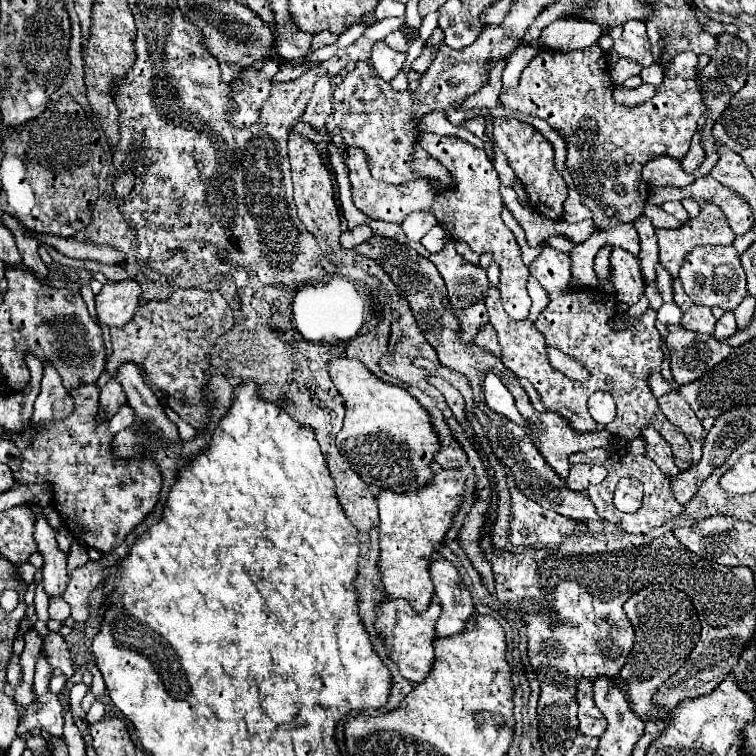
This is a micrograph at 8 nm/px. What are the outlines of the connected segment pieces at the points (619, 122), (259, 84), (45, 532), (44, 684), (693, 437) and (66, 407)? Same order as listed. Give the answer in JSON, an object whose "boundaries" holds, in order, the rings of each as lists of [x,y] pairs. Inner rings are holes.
{"boundaries":[[[[599,43],[569,53],[555,53],[543,49],[523,69],[519,87],[513,91],[501,91],[501,105],[517,109],[527,115],[543,117],[569,147],[569,173],[573,175],[575,189],[587,209],[593,211],[593,221],[633,223],[643,215],[647,201],[647,185],[641,177],[641,169],[657,155],[671,155],[681,159],[697,131],[697,121],[705,113],[705,103],[697,85],[697,55],[679,53],[665,71],[661,87],[651,101],[639,107],[625,107],[611,97],[613,81],[609,79],[607,59]],[[633,155],[633,163],[627,165],[625,157]],[[623,185],[625,195],[615,193],[615,187]],[[615,207],[617,215],[607,217],[605,209]]],[[[265,57],[249,67],[239,69],[239,77],[231,81],[231,103],[235,105],[227,119],[235,127],[247,127],[257,121],[261,107],[265,105],[275,73],[281,69],[285,59]]],[[[41,509],[35,513],[35,541],[43,557],[43,583],[49,597],[63,595],[67,587],[67,555],[59,549],[55,541],[55,529]]],[[[43,657],[37,659],[37,667],[35,667],[35,695],[45,695],[49,691],[49,679],[51,679],[51,667],[47,665],[47,661]]],[[[669,393],[659,398],[659,407],[665,413],[665,417],[685,433],[693,449],[693,461],[697,463],[701,459],[703,437],[701,437],[701,421],[693,413],[693,409],[677,393]]],[[[45,363],[45,373],[41,379],[41,391],[35,401],[33,423],[49,421],[49,419],[65,419],[73,411],[73,397],[61,385],[61,377],[53,369],[53,365]]]]}

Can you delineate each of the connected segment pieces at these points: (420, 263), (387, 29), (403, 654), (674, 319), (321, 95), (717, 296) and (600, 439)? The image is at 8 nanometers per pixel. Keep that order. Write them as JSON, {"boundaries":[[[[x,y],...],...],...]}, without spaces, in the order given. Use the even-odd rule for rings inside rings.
{"boundaries":[[[[373,233],[373,237],[357,247],[353,247],[357,253],[373,259],[377,265],[381,265],[385,269],[385,273],[391,277],[391,281],[395,283],[399,295],[409,301],[409,307],[413,311],[413,317],[417,321],[417,327],[421,329],[421,333],[427,337],[429,345],[437,351],[437,357],[441,361],[441,365],[463,373],[469,381],[471,387],[483,387],[483,375],[485,373],[497,373],[497,377],[507,385],[507,387],[515,387],[519,385],[517,375],[511,373],[499,357],[495,357],[493,353],[477,347],[475,343],[471,345],[463,345],[459,339],[459,323],[457,317],[453,313],[453,309],[449,307],[449,299],[447,299],[447,289],[443,279],[439,277],[439,271],[435,269],[435,265],[431,265],[429,259],[421,257],[415,249],[411,249],[409,245],[401,245],[393,239],[387,239],[383,235]]],[[[405,15],[377,21],[373,27],[367,27],[367,31],[363,33],[363,37],[365,37],[365,39],[369,39],[369,41],[383,41],[388,34],[400,29],[404,24],[404,21]]],[[[383,599],[375,607],[375,629],[379,633],[379,639],[385,645],[391,661],[401,671],[401,675],[411,683],[423,681],[423,677],[427,677],[433,665],[431,641],[435,639],[435,621],[439,619],[439,613],[441,613],[441,607],[435,599],[423,613],[415,613],[411,605],[403,599]]],[[[663,303],[657,311],[657,319],[663,323],[663,325],[679,325],[681,323],[681,309],[675,305],[675,303]]],[[[321,77],[315,83],[313,95],[307,103],[307,109],[303,113],[303,121],[309,123],[315,131],[321,131],[325,127],[325,119],[331,115],[331,81],[327,77]]],[[[699,245],[697,249],[693,249],[689,253],[689,257],[685,257],[683,267],[679,271],[679,279],[683,281],[683,289],[685,289],[685,293],[691,297],[691,301],[695,305],[707,305],[707,307],[719,305],[725,311],[733,311],[743,301],[743,297],[747,295],[745,271],[743,271],[743,265],[739,261],[739,253],[733,247]],[[699,273],[705,279],[703,285],[697,283]]],[[[545,411],[537,416],[526,418],[535,425],[537,431],[549,431],[539,439],[539,451],[553,467],[553,471],[563,479],[569,473],[569,457],[573,453],[589,451],[595,447],[609,447],[611,443],[611,435],[607,431],[579,433],[559,413]]]]}

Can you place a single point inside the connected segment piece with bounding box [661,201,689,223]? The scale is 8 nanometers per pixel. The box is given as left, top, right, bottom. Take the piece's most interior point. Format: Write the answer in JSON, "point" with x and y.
{"point":[674,208]}

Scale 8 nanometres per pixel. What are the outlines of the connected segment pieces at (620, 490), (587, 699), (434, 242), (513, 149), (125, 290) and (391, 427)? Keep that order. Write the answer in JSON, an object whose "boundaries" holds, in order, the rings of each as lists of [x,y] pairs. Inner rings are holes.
{"boundaries":[[[[621,479],[615,491],[615,507],[631,513],[641,507],[641,483],[635,479]]],[[[581,679],[577,683],[577,693],[575,699],[579,703],[579,733],[581,735],[591,735],[591,737],[601,737],[603,731],[607,729],[607,721],[603,713],[597,709],[593,703],[593,691],[591,691],[591,681]]],[[[435,225],[435,227],[421,239],[421,245],[423,245],[427,251],[435,253],[435,251],[441,251],[441,249],[443,249],[443,245],[445,245],[447,239],[449,239],[447,233],[445,233],[439,225]]],[[[495,118],[493,129],[495,129],[495,141],[499,143],[499,149],[507,155],[509,165],[517,171],[517,177],[527,187],[527,193],[531,197],[531,207],[551,221],[561,221],[563,203],[567,199],[567,185],[563,177],[555,173],[553,149],[549,141],[545,141],[545,137],[532,125],[514,118]]],[[[125,279],[117,283],[105,283],[101,293],[95,295],[95,307],[99,321],[105,325],[125,325],[143,295],[141,283],[135,279]]],[[[339,357],[329,363],[329,375],[345,401],[345,423],[337,435],[337,449],[353,473],[361,473],[365,483],[395,493],[415,491],[433,479],[433,453],[439,449],[429,413],[413,395],[397,385],[377,379],[361,361]]]]}

